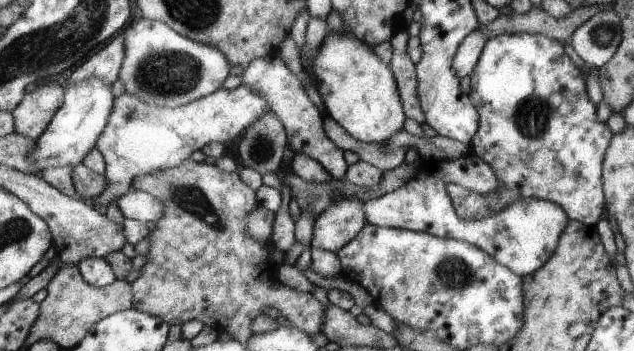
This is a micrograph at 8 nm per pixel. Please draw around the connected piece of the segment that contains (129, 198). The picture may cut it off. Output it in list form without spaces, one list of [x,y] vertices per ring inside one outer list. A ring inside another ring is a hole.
[[[133,188],[117,197],[116,205],[125,219],[142,223],[158,221],[163,214],[163,205],[156,198]]]

